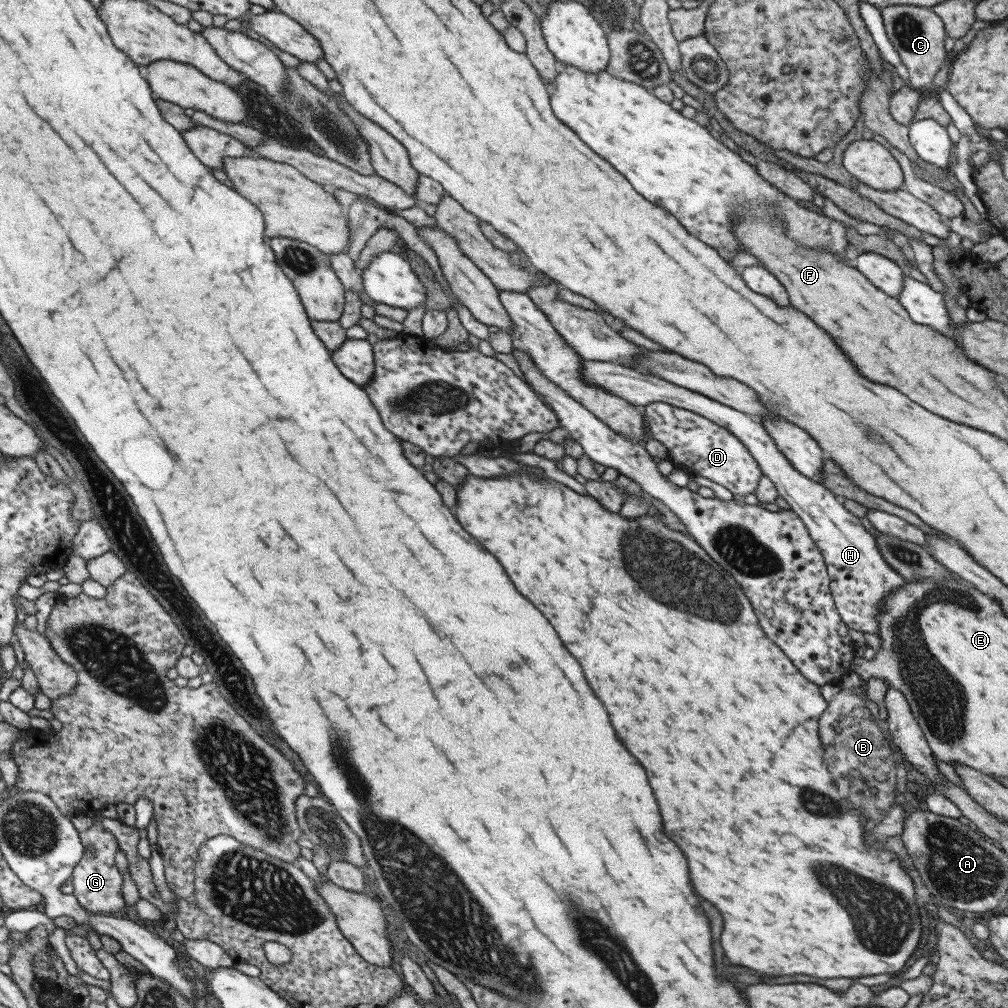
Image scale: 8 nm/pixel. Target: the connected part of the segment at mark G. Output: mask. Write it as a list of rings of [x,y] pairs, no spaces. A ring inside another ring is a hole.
[[[95,822],[89,826],[87,830],[77,830],[79,832],[79,839],[81,839],[81,846],[83,846],[83,856],[79,862],[73,867],[73,872],[69,878],[71,888],[73,888],[72,895],[81,907],[88,910],[88,912],[95,913],[103,912],[103,914],[117,915],[123,912],[125,902],[121,895],[121,880],[123,876],[115,867],[113,856],[118,850],[117,840],[108,831],[103,828],[103,825]],[[87,847],[93,847],[93,852],[87,852]]]

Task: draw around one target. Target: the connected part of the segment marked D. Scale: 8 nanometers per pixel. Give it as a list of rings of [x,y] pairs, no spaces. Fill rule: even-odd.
[[[653,401],[640,408],[651,433],[667,449],[669,461],[688,476],[701,476],[721,485],[738,498],[754,494],[762,473],[741,441],[726,428],[689,409]]]

